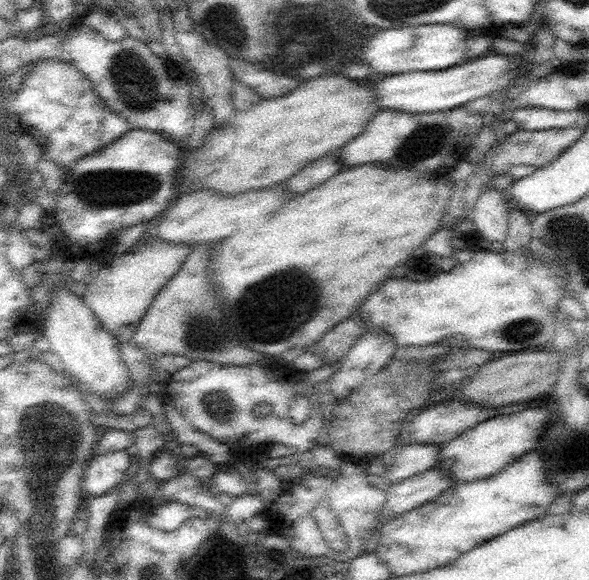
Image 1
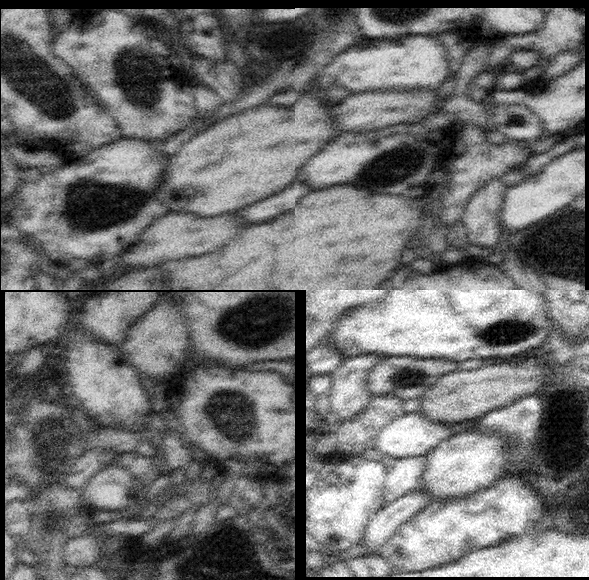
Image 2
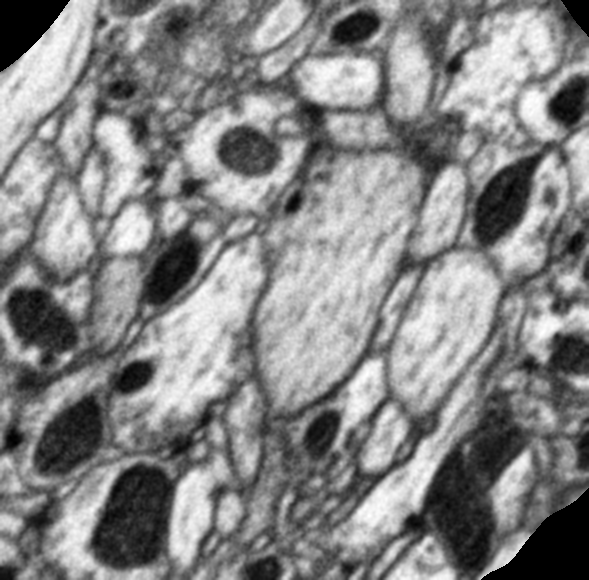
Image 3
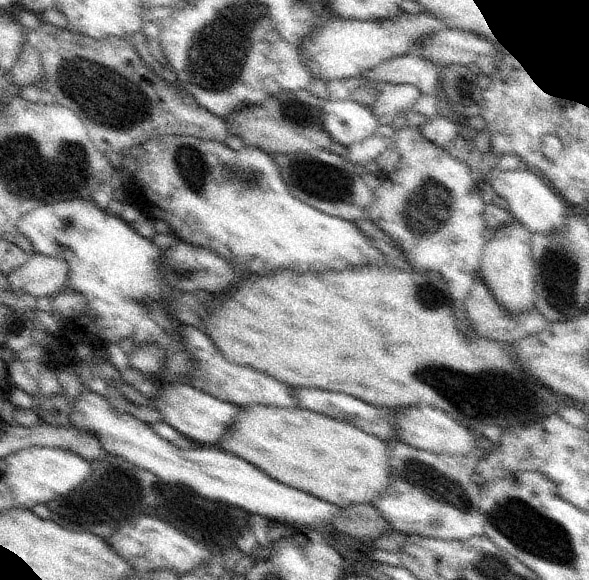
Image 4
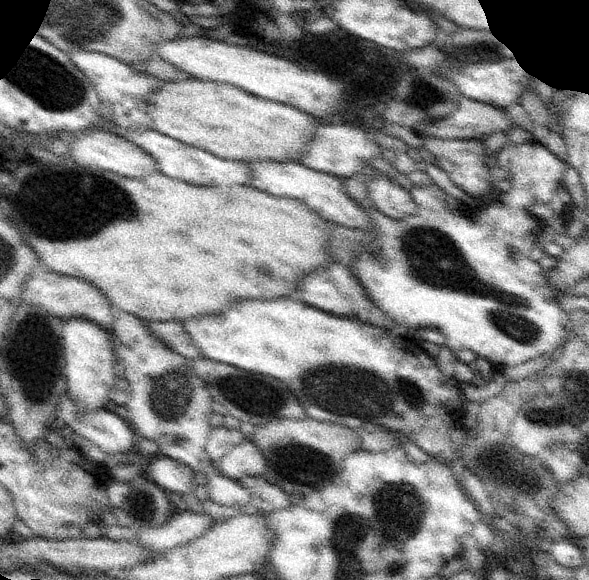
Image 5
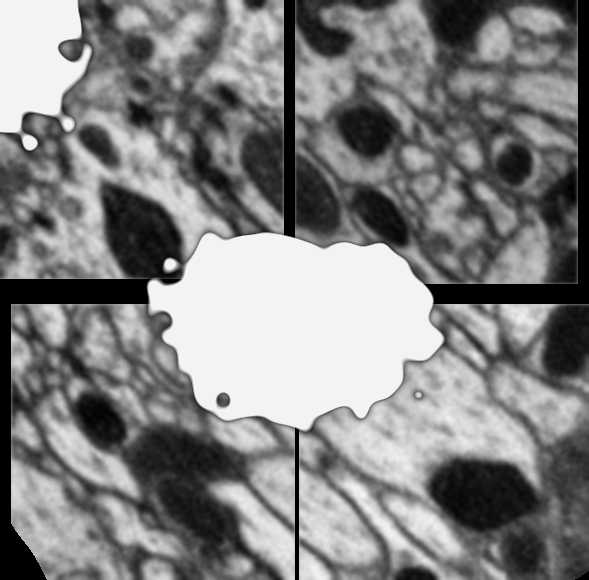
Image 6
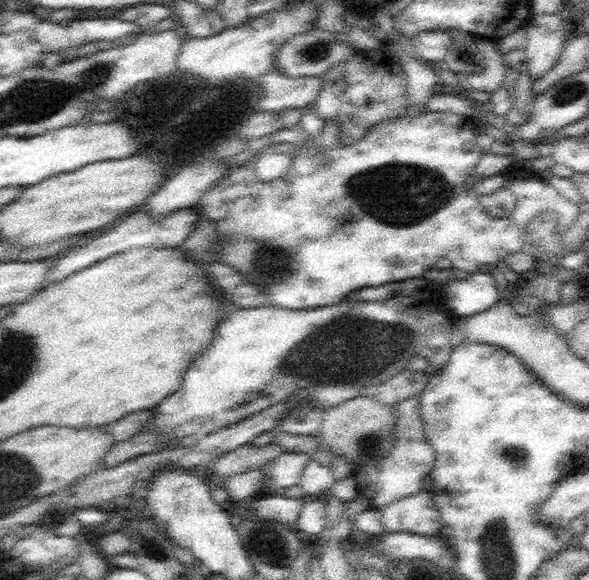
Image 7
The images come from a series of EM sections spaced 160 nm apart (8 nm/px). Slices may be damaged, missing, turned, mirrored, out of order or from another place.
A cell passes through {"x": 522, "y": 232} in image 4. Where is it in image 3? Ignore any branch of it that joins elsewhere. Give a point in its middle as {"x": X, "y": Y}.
{"x": 352, "y": 82}

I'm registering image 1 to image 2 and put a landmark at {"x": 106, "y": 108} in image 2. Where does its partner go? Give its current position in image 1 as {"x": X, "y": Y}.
{"x": 105, "y": 99}

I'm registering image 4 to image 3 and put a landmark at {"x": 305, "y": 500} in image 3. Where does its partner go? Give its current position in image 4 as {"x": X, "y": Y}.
{"x": 90, "y": 337}

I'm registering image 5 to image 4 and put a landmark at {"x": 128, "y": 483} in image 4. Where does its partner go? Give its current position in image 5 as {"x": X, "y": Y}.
{"x": 441, "y": 81}

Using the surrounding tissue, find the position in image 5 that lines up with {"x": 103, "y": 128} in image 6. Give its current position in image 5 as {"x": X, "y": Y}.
{"x": 523, "y": 343}

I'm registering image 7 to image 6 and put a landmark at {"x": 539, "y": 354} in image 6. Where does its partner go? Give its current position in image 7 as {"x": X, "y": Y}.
{"x": 121, "y": 464}

